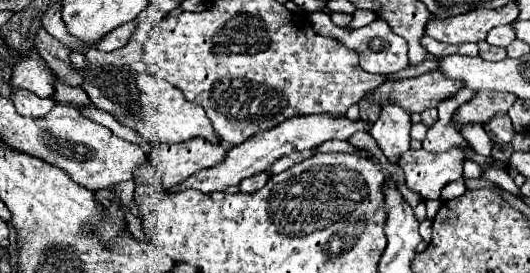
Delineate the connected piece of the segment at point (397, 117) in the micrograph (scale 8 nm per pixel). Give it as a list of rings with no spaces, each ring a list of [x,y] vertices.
[[[385,105],[385,109],[381,109],[381,117],[371,127],[369,133],[391,165],[399,165],[401,153],[409,151],[409,129],[409,113],[405,113],[405,109],[397,105]]]

